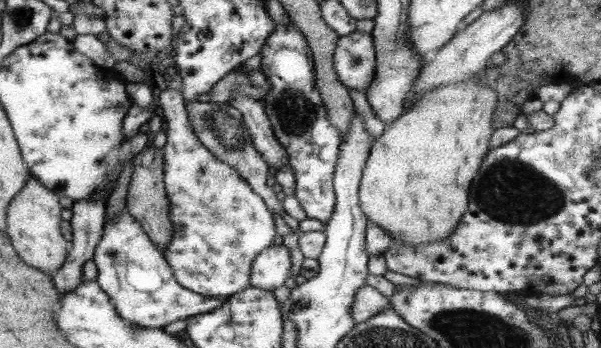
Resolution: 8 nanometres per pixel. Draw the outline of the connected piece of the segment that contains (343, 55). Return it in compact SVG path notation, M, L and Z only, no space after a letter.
M356 30L339 37L333 54L333 67L341 83L349 89L367 90L374 80L376 68L372 36Z

